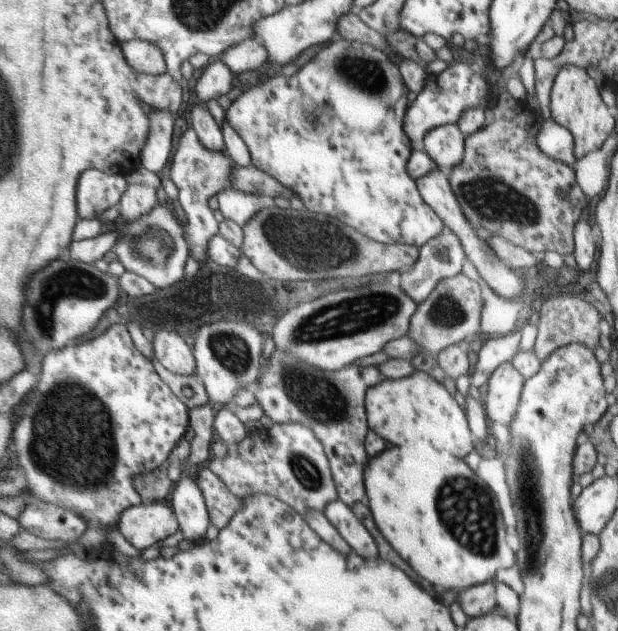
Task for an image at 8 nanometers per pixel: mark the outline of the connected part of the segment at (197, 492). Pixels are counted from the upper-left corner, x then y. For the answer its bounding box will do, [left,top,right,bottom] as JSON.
[171,475,210,543]

